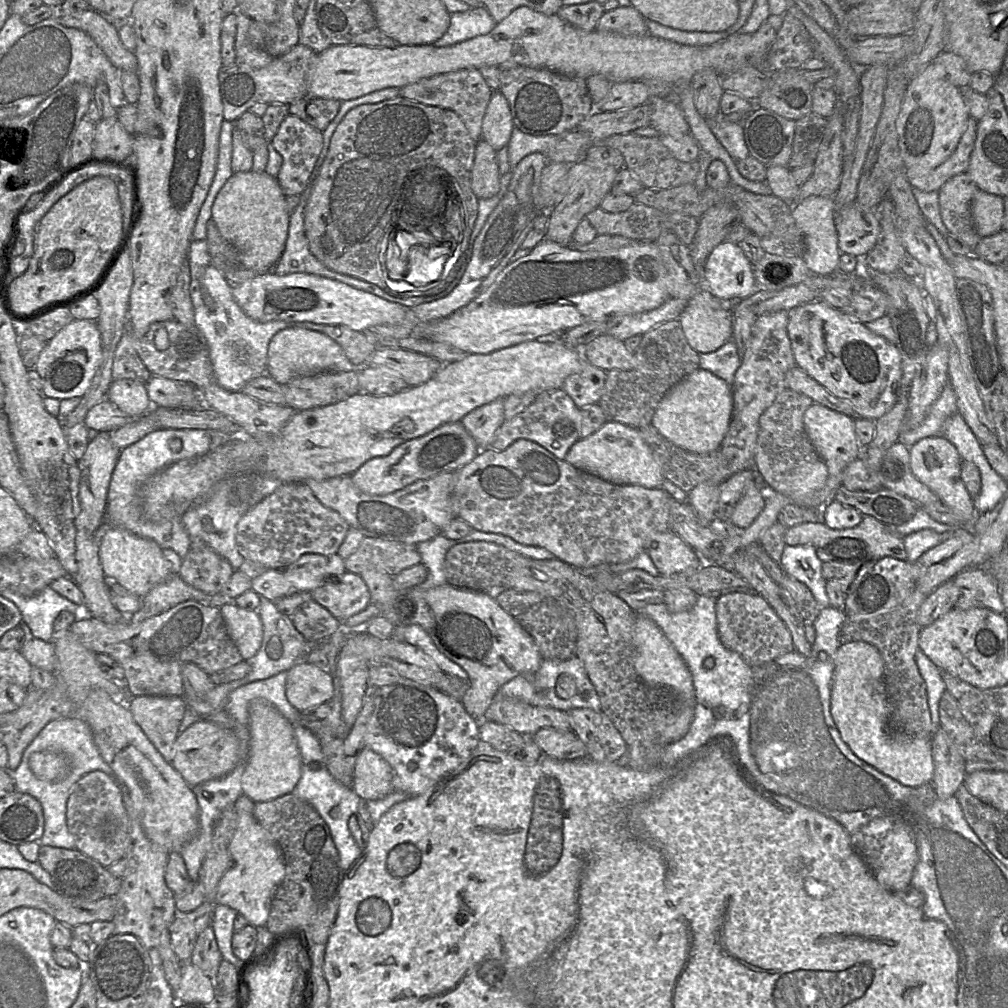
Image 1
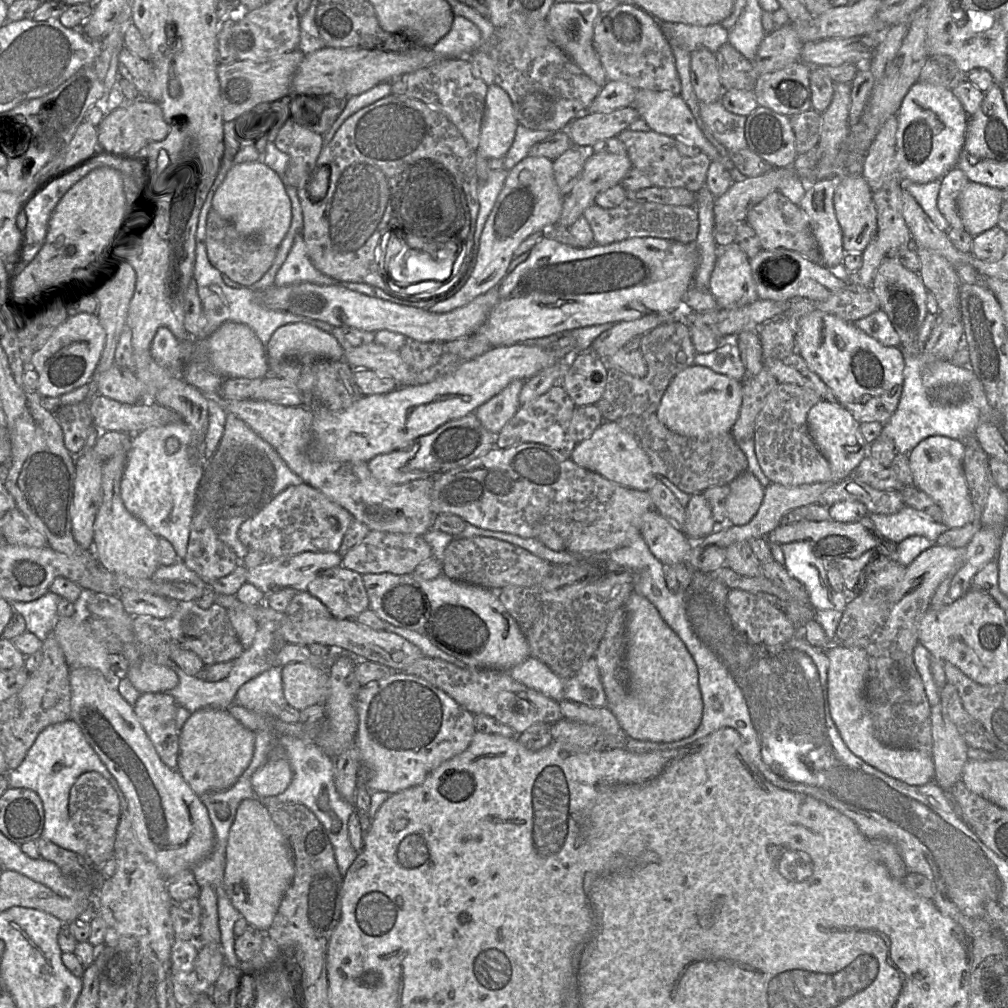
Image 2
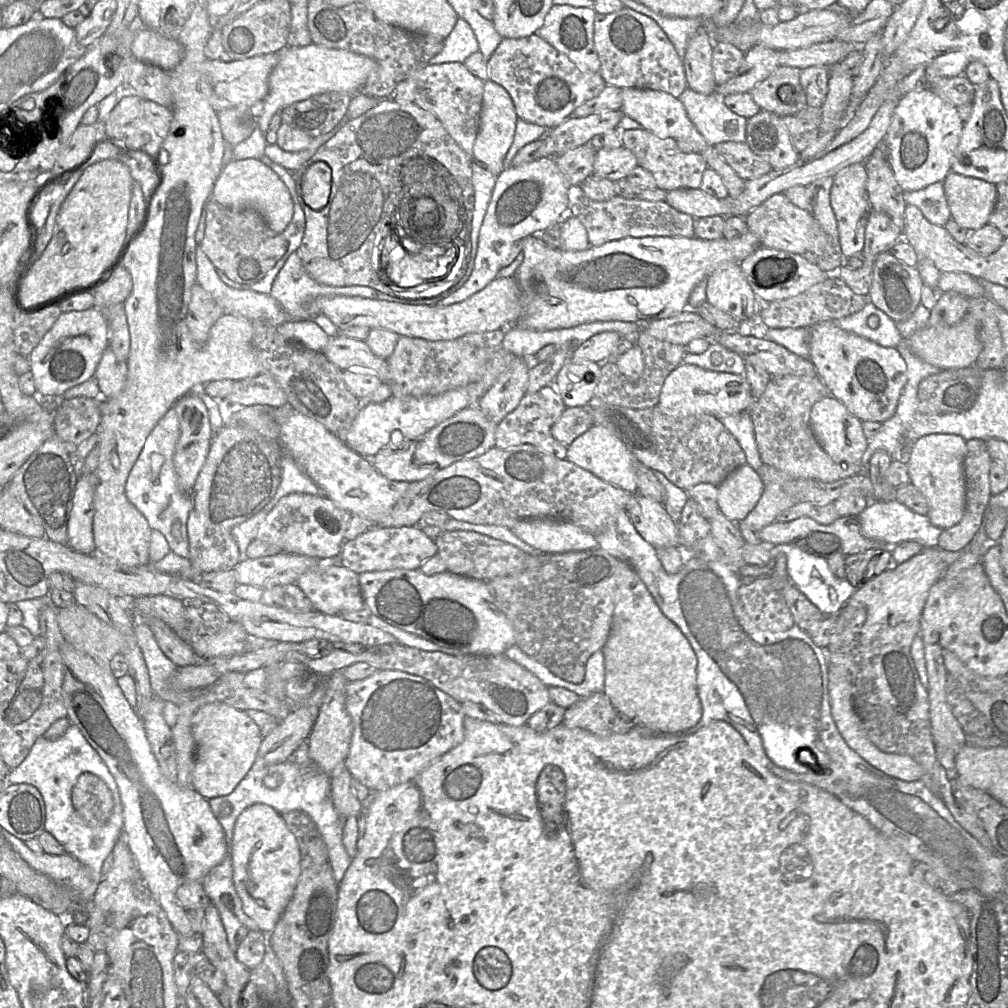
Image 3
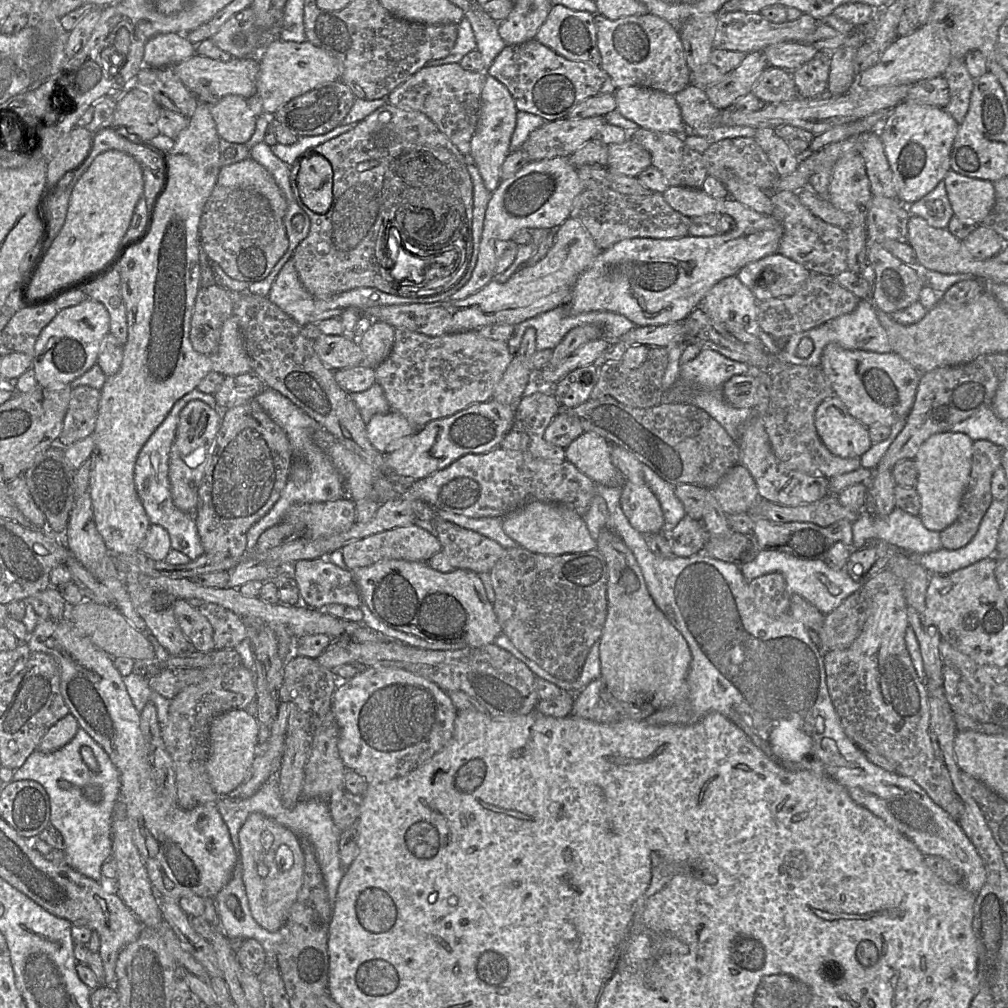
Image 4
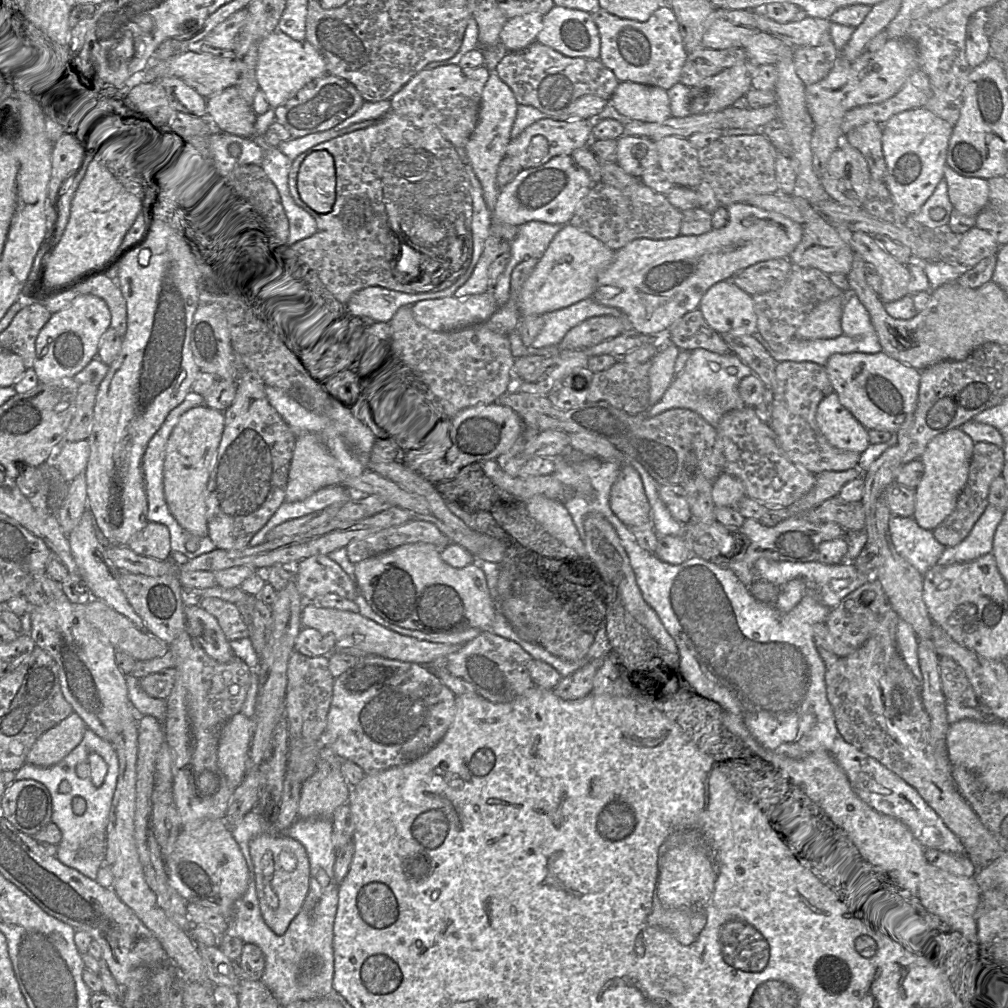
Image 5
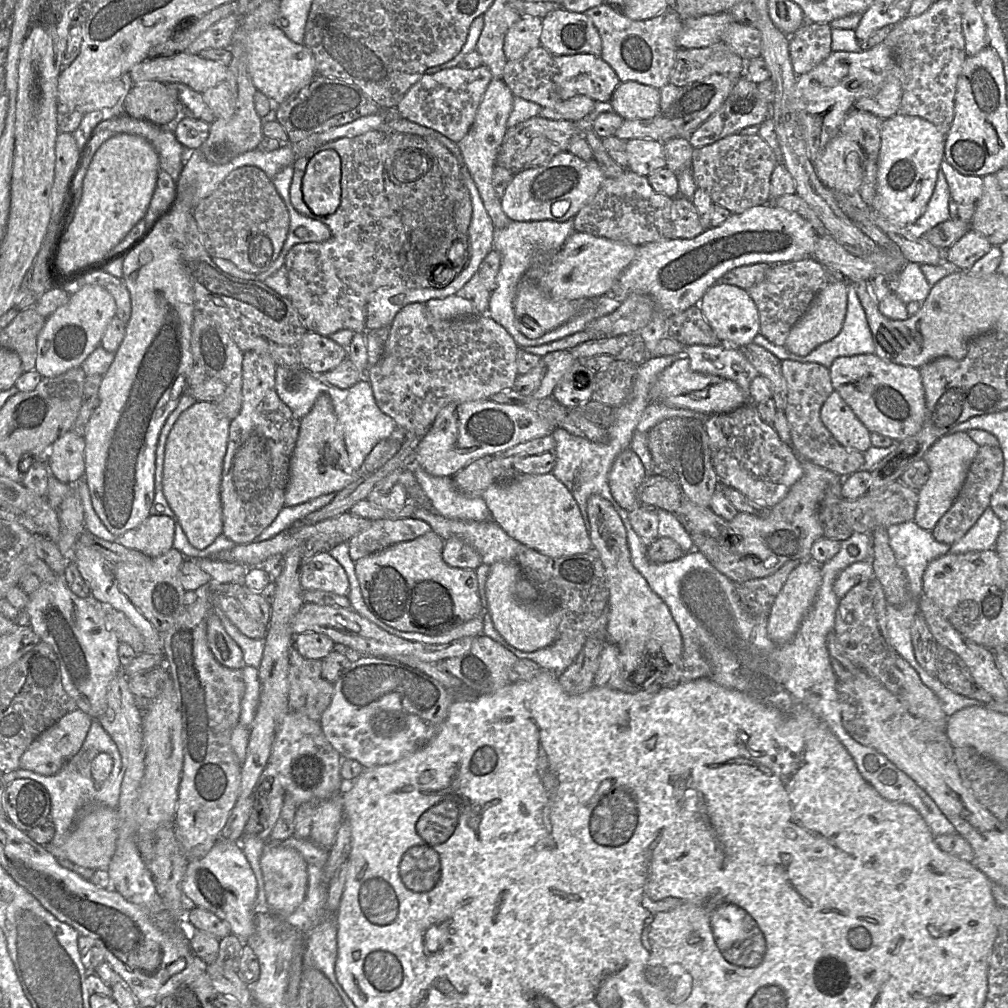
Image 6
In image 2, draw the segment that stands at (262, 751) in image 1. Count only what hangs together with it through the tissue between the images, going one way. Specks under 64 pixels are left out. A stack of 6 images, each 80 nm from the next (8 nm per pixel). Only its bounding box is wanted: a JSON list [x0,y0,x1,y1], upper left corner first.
[251,757,292,797]

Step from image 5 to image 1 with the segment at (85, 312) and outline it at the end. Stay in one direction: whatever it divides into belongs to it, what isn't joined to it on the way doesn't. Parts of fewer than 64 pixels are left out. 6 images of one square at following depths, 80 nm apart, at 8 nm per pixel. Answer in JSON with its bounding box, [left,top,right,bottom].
[35,319,103,400]

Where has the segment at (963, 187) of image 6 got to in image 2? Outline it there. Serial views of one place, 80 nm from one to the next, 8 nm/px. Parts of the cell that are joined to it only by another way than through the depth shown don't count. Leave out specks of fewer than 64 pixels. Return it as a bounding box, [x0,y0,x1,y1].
[957,181,1003,237]

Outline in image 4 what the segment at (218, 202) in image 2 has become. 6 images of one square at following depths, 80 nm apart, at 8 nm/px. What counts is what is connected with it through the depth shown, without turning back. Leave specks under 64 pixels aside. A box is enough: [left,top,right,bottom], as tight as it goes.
[217,157,286,219]

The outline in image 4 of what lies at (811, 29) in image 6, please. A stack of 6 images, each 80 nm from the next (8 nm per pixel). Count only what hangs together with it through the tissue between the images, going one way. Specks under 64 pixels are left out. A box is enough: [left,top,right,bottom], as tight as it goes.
[793,51,831,98]

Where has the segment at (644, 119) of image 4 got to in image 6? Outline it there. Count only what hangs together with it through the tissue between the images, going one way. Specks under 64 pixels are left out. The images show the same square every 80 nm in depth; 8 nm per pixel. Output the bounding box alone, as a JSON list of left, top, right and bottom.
[610,81,661,119]

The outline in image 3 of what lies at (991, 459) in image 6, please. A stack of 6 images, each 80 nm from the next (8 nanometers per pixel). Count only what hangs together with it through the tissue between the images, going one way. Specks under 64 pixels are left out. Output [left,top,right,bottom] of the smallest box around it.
[937,439,993,552]

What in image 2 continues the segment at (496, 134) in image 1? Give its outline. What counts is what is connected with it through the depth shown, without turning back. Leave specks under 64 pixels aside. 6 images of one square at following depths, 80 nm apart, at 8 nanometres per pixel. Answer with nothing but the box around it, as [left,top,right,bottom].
[476,84,517,159]

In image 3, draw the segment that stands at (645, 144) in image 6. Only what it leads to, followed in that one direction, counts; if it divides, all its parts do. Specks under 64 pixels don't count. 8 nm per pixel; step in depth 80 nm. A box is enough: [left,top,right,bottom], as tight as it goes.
[592,146,637,181]

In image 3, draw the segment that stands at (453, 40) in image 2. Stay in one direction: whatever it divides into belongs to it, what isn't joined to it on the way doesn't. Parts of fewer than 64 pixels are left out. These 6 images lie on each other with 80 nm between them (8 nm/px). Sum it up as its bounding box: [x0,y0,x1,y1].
[429,17,479,65]

